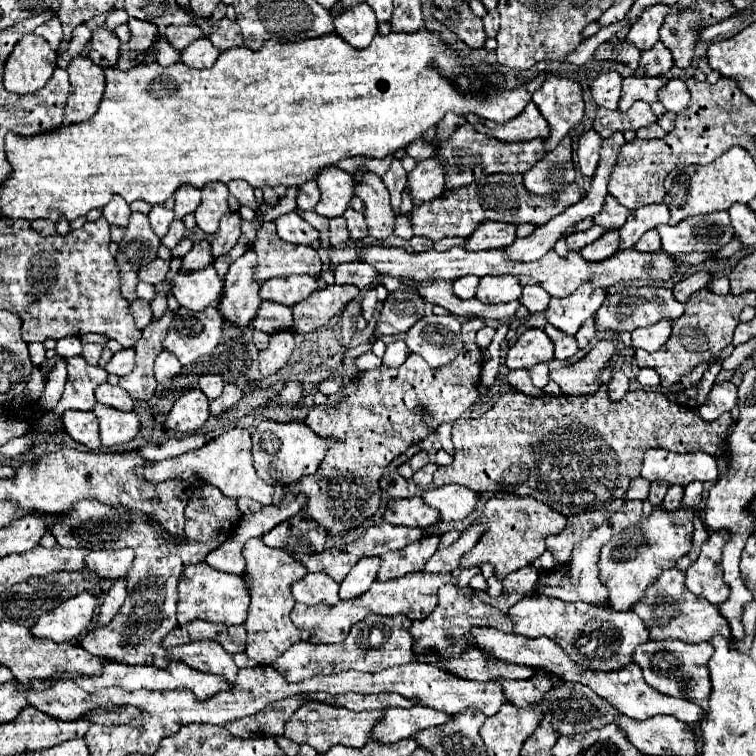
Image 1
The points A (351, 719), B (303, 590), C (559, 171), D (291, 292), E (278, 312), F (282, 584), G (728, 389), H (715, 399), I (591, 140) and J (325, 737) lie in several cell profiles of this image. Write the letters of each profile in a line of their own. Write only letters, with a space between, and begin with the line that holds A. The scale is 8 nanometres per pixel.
A J
B
C
D
E
F
G H
I

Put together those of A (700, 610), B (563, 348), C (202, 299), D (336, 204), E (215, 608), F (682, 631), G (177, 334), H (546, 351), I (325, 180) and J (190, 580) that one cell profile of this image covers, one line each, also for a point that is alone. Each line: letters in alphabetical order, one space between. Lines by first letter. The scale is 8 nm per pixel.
A F
B
C
D I
E J
G
H

